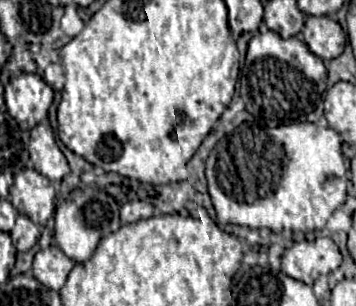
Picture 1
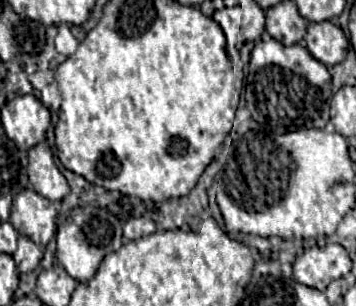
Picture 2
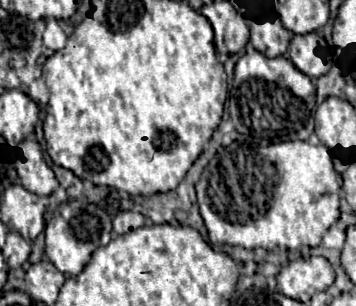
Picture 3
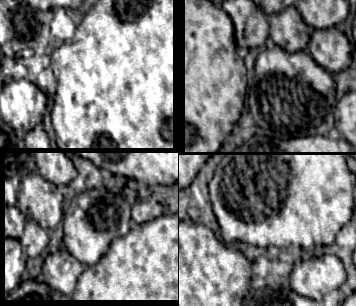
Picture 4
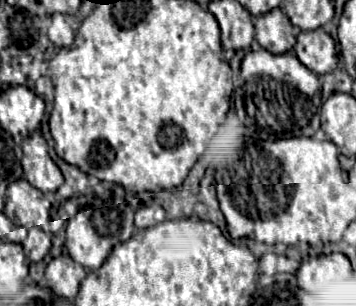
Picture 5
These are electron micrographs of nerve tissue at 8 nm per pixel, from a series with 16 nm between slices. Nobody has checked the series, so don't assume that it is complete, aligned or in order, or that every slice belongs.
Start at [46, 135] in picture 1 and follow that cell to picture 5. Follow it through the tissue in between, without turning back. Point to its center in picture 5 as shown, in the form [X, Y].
[41, 173]

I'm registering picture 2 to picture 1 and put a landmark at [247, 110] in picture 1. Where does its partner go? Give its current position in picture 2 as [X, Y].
[253, 119]

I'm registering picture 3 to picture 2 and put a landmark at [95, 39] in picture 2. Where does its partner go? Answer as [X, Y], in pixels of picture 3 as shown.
[83, 34]

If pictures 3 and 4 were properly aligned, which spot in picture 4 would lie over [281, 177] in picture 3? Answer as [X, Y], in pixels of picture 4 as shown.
[294, 176]

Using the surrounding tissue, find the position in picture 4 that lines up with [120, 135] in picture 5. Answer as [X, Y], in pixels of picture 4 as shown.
[122, 128]

